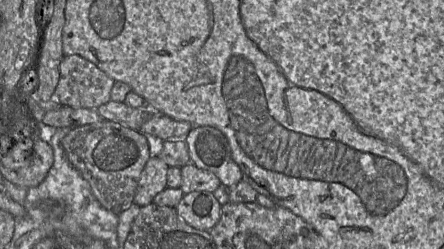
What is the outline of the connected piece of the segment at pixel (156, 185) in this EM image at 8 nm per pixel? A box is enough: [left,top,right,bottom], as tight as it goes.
[134,155,169,207]

